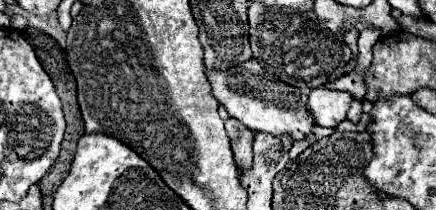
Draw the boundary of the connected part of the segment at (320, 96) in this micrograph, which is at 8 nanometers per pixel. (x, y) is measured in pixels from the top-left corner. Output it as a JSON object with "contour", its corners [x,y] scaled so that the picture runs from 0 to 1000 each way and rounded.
{"contour":[[[718,419],[709,448],[709,524],[732,600],[768,610],[778,581],[796,562],[796,524],[810,486],[805,438],[755,429],[755,419]]]}

